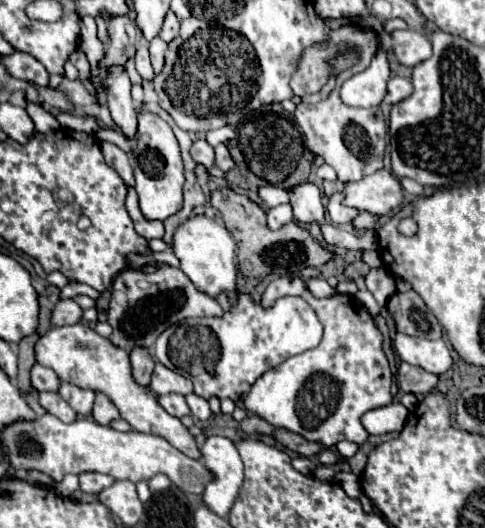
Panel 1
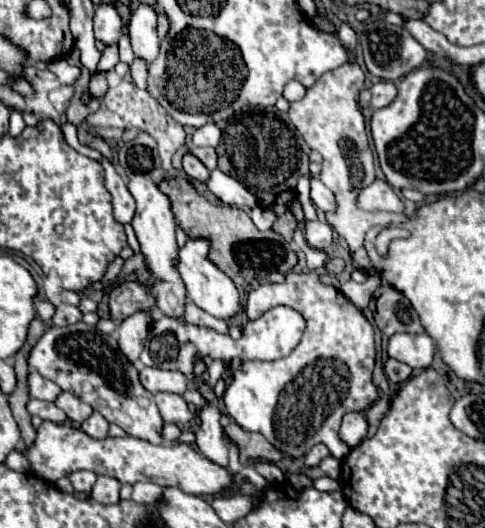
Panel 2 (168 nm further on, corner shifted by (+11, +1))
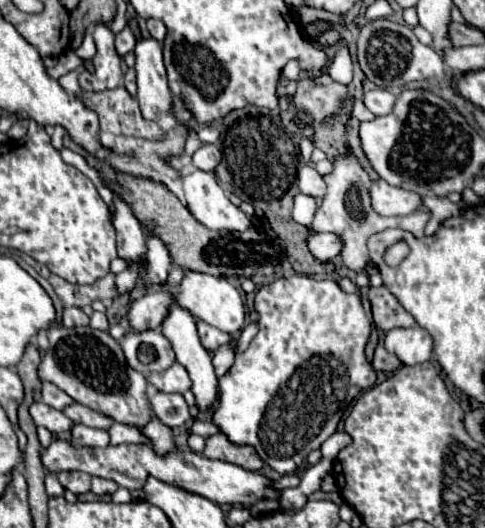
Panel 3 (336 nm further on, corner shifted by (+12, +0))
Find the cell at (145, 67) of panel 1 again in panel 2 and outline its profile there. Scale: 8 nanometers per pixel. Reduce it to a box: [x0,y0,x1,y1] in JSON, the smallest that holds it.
[119,33,135,63]

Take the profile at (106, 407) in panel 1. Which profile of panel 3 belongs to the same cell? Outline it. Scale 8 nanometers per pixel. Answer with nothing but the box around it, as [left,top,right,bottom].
[72,424,110,446]

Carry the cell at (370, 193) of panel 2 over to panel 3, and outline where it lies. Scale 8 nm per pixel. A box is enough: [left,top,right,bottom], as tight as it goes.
[370,180,420,216]

